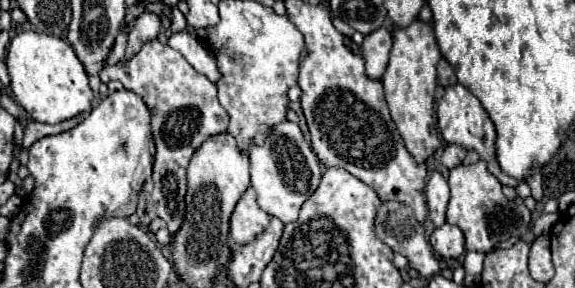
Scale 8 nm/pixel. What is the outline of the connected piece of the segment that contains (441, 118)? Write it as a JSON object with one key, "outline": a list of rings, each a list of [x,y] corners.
{"outline":[[[454,84],[454,86],[448,86],[442,100],[438,102],[438,108],[436,108],[436,116],[438,116],[438,132],[442,134],[444,142],[446,144],[458,144],[462,146],[464,150],[476,150],[478,156],[488,162],[488,172],[494,174],[504,186],[516,186],[518,180],[506,176],[500,172],[500,166],[496,162],[496,150],[494,150],[494,142],[496,142],[496,130],[494,130],[494,124],[492,120],[488,118],[486,110],[482,108],[480,100],[468,90],[464,88],[462,84]]]}

